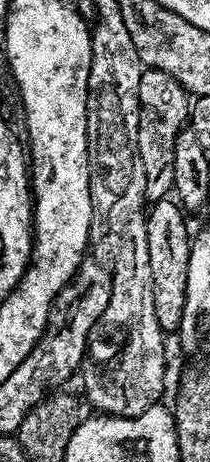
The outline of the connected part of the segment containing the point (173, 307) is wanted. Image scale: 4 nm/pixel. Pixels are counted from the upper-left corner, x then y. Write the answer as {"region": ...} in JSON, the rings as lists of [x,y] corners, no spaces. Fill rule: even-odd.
{"region":[[[164,197],[160,201],[153,203],[149,210],[145,215],[145,219],[146,235],[148,236],[150,292],[154,301],[154,315],[163,331],[174,332],[177,331],[184,312],[186,265],[190,259],[192,234],[191,231],[186,231],[185,216],[187,217],[187,215],[177,201]]]}

